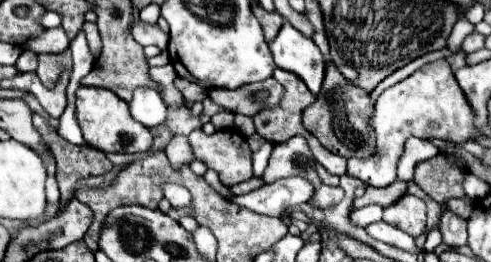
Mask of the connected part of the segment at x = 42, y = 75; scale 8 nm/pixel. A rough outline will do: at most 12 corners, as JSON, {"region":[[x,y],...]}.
{"region":[[70,48],[60,54],[40,54],[36,74],[54,88],[62,70],[72,68]]}

